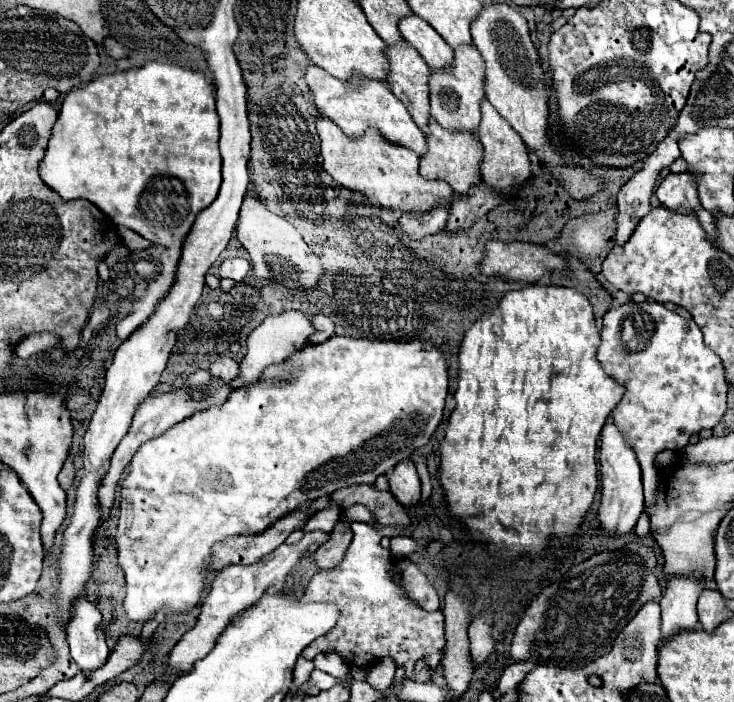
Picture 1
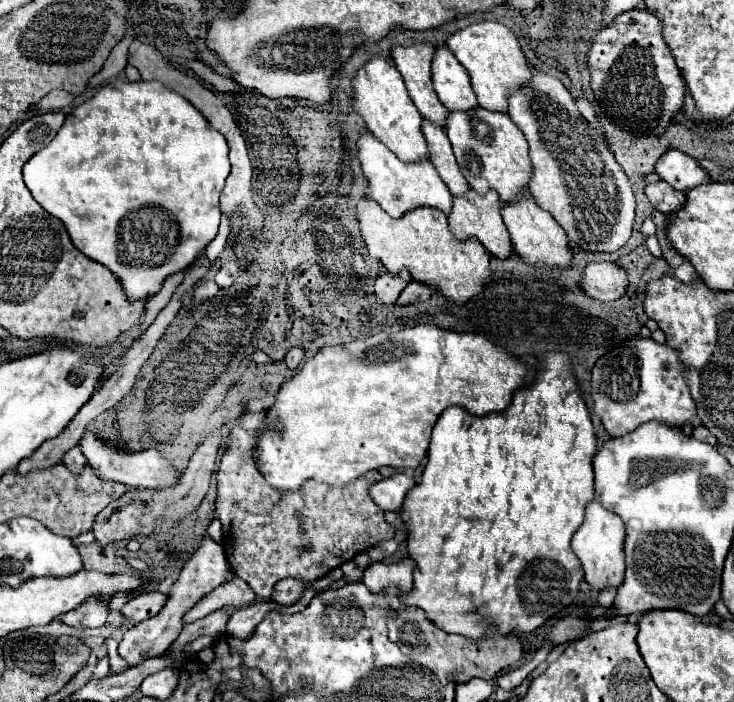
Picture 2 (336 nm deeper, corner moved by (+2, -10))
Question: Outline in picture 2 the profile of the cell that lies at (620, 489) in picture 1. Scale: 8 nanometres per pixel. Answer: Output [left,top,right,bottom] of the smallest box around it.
[572,501,624,591]

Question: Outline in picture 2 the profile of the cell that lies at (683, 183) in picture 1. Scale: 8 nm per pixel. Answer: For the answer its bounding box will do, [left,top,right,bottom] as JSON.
[644,181,686,215]

